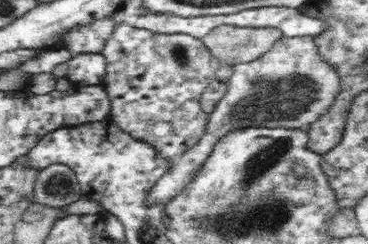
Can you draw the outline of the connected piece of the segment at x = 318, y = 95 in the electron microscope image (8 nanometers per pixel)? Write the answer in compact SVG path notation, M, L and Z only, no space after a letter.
M282 37L270 51L257 57L254 61L242 62L233 66L233 74L226 82L227 91L208 112L208 125L194 147L187 149L178 156L166 173L150 188L144 199L146 206L166 205L178 197L182 190L194 179L196 172L205 164L213 152L214 146L230 132L242 131L244 128L282 128L288 131L308 133L314 123L328 115L330 109L337 103L337 97L342 91L341 77L329 61L321 55L318 49L317 37Z

